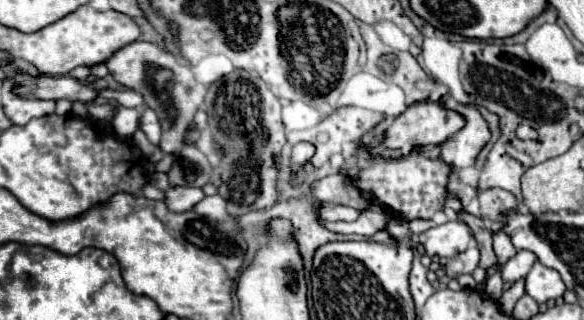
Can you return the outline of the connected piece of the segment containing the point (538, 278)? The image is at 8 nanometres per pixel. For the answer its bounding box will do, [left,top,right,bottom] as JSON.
[525,262,565,304]

